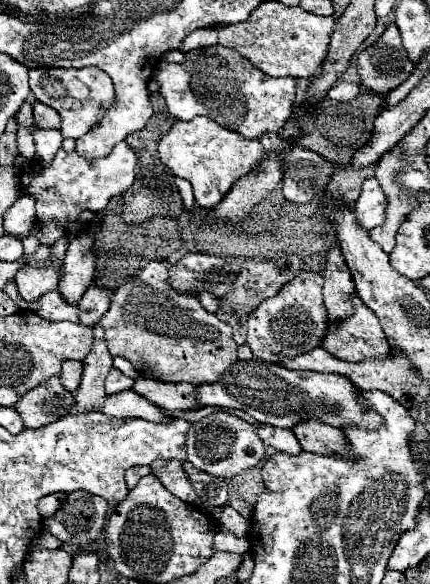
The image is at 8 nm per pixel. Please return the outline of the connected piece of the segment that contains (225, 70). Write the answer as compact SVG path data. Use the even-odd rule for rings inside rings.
M209 45L185 53L183 63L169 63L163 71L153 71L151 79L159 83L169 113L175 119L189 121L197 115L211 117L219 125L239 131L247 139L259 139L267 131L279 131L289 119L295 101L293 77L269 77L235 49Z

